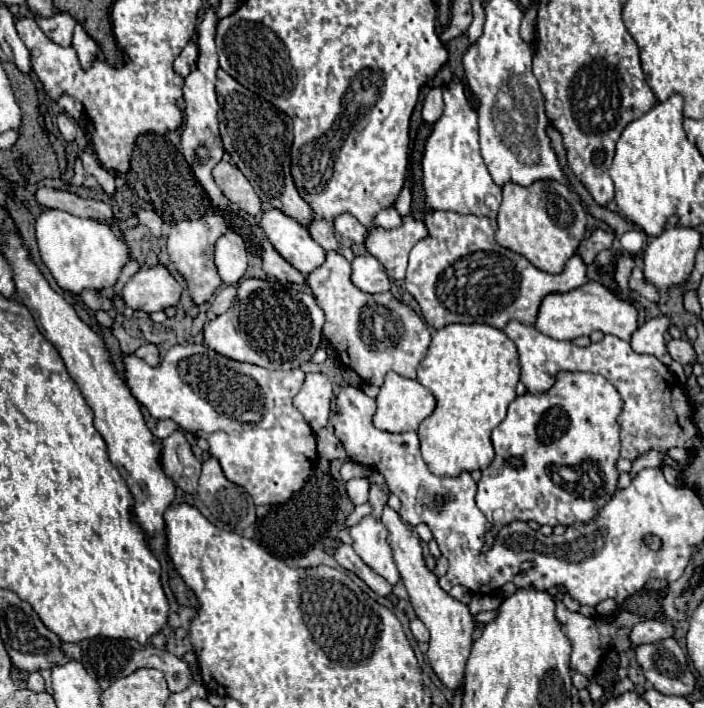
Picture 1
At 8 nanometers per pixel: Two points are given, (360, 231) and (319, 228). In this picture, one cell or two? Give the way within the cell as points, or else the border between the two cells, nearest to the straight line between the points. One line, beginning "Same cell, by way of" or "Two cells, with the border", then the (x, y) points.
Two cells, with the border (332, 222), (333, 229), (335, 230), (335, 233), (338, 235), (338, 238), (348, 243)

